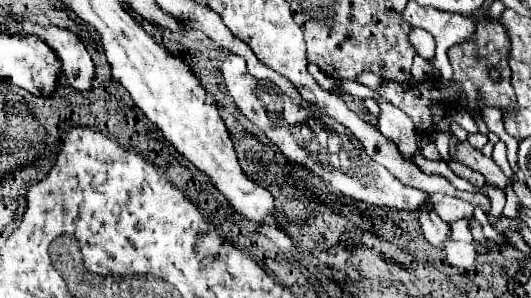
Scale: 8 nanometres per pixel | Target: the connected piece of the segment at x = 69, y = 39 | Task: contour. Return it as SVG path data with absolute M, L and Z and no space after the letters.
M21 18L21 26L27 34L35 34L51 46L51 50L61 62L61 76L71 88L81 92L91 88L95 66L89 52L85 50L85 44L75 32L59 26L39 26L25 18Z

